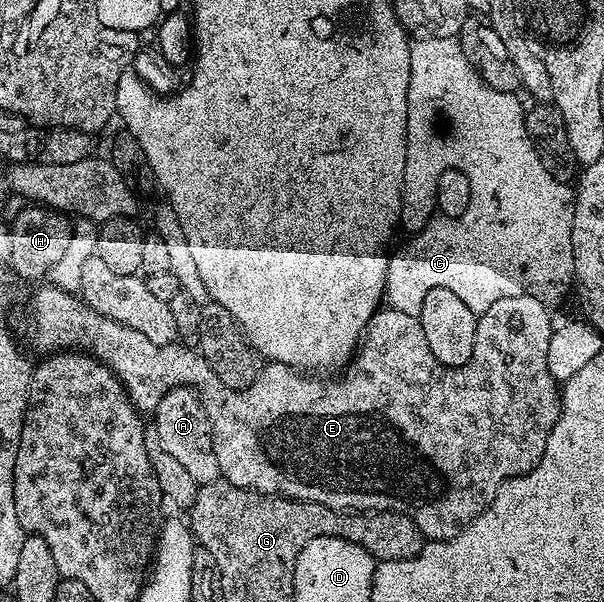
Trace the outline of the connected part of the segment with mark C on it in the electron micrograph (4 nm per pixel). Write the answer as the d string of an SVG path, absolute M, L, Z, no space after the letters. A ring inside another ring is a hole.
M417 37L411 42L410 87L406 95L406 107L412 105L412 141L416 141L416 137L424 137L425 140L429 140L429 144L444 145L444 157L448 166L459 167L470 183L470 203L461 217L433 215L429 222L422 227L420 233L411 234L407 238L409 241L396 254L393 252L389 256L388 275L384 288L384 301L387 308L406 311L406 315L419 317L422 311L422 299L426 299L426 295L430 291L434 291L434 287L446 287L446 291L458 295L458 299L462 299L462 303L466 303L466 307L470 307L470 311L474 311L477 315L484 313L486 307L498 303L498 299L510 299L510 295L532 295L534 299L548 303L560 301L567 293L570 293L574 285L571 270L574 267L572 258L572 220L576 206L574 189L571 184L558 180L554 175L550 175L550 171L546 171L540 153L528 137L524 122L526 109L525 106L520 106L518 98L516 93L494 91L494 87L490 87L483 81L478 75L478 71L474 71L474 67L470 67L470 59L466 59L466 55L462 55L462 47L456 37ZM416 121L436 121L436 125L432 125L432 129L436 129L436 133L432 133L432 129L424 129L424 125L420 125L420 129L416 129Z

